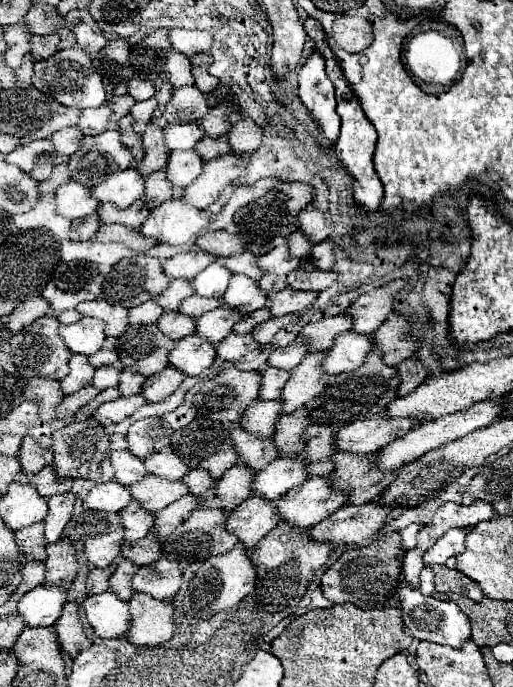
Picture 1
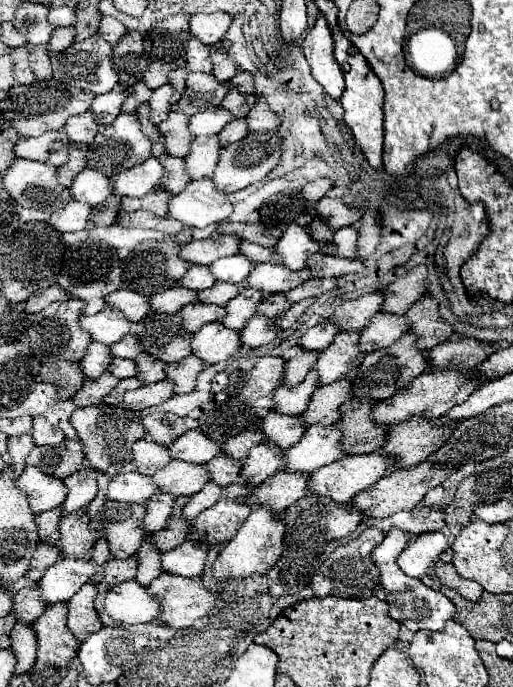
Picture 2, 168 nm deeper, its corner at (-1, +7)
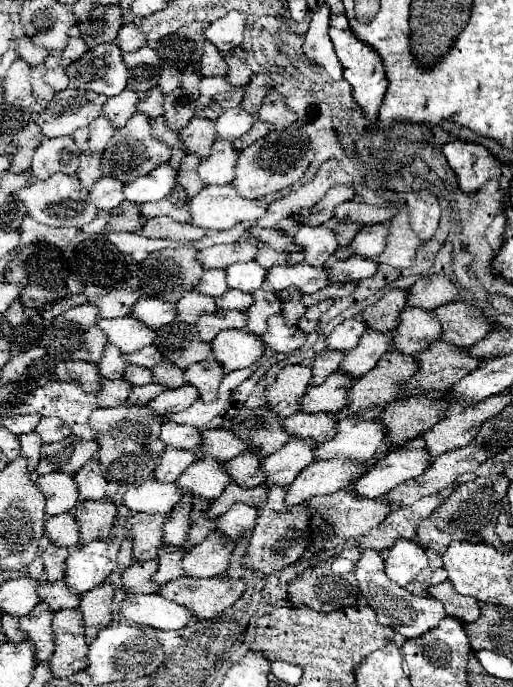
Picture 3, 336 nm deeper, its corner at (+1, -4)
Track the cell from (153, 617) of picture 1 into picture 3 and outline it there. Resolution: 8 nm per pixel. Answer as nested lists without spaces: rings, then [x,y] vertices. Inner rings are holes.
[[[181,577],[161,587],[161,595],[189,607],[197,619],[213,619],[231,607],[245,591],[245,579]]]

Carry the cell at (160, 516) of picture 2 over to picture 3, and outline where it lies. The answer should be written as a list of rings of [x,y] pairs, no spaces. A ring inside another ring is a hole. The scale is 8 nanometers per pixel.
[[[181,499],[177,507],[171,511],[171,519],[165,523],[165,543],[183,545],[187,541],[187,533],[191,527],[191,501]]]

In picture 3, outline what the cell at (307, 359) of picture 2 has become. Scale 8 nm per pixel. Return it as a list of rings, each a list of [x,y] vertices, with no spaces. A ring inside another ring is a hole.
[[[323,351],[323,353],[319,353],[313,361],[311,385],[321,385],[331,373],[339,371],[343,357],[345,357],[343,351]]]

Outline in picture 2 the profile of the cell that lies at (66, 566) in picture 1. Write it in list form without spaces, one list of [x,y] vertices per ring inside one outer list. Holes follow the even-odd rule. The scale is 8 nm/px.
[[[75,510],[59,522],[61,558],[87,558],[97,540],[97,534],[89,528],[89,518],[83,510]]]

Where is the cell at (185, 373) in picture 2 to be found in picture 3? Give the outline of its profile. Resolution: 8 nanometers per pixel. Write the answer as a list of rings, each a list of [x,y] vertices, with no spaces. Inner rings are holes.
[[[213,357],[205,359],[205,363],[197,363],[189,369],[185,369],[187,381],[199,389],[201,401],[205,401],[205,403],[211,403],[217,399],[219,383],[225,375],[227,375],[225,367],[221,367],[221,363],[217,363],[217,359],[213,359]]]

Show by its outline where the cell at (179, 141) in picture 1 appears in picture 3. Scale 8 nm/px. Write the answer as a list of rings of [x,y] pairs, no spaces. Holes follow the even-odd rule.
[[[241,107],[229,109],[229,111],[225,111],[219,119],[215,119],[217,137],[219,137],[219,139],[229,139],[229,141],[233,141],[233,139],[245,135],[257,119],[259,119],[259,115],[251,115],[251,113],[243,111]]]

